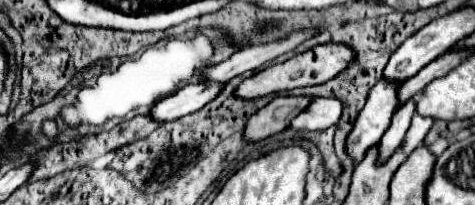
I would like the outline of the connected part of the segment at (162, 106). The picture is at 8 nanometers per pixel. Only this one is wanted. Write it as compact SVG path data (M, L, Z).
M194 83L194 85L184 85L176 93L160 99L150 115L158 121L174 121L178 117L190 115L198 109L202 109L206 103L210 103L226 83Z

